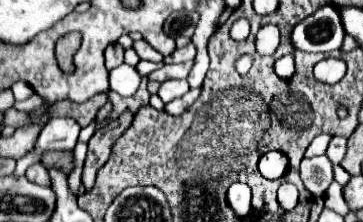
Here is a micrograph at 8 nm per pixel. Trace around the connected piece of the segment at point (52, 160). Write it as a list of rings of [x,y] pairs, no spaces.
[[[56,151],[56,153],[46,153],[42,157],[42,165],[48,167],[48,165],[58,165],[62,167],[66,173],[72,171],[72,155],[70,153],[64,153],[64,151]]]

